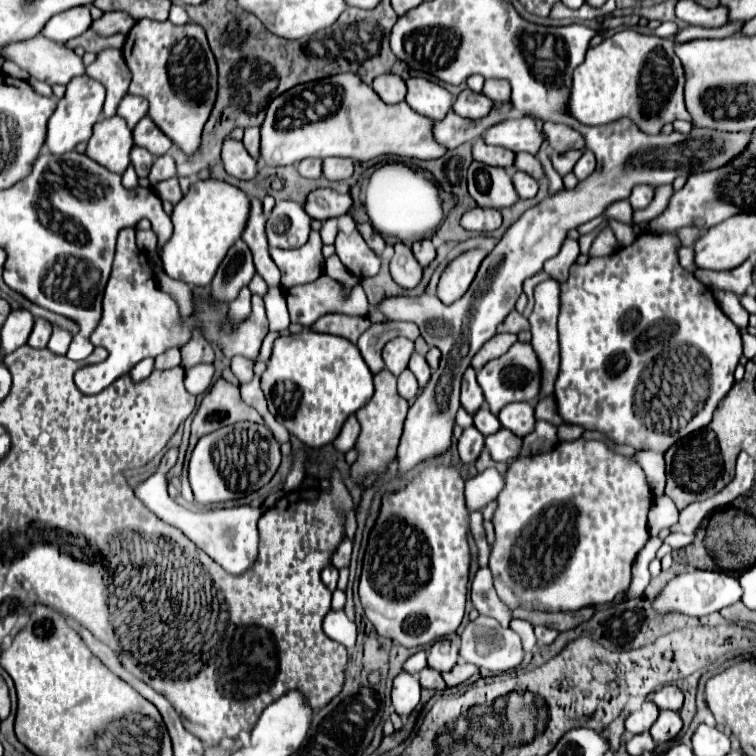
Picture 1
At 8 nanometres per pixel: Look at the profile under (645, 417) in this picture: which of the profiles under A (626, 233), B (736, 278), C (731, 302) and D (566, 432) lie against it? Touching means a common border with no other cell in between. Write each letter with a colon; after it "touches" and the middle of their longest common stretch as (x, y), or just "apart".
A: touches (630, 244)
B: touches (700, 281)
C: touches (725, 312)
D: touches (576, 424)

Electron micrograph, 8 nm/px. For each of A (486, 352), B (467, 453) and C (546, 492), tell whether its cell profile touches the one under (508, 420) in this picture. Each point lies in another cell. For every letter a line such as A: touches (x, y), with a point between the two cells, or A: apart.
A: apart
B: apart
C: apart

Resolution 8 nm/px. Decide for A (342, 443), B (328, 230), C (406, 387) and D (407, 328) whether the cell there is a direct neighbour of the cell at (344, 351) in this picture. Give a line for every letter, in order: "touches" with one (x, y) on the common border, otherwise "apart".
A: touches (341, 428)
B: apart
C: apart
D: touches (364, 360)

